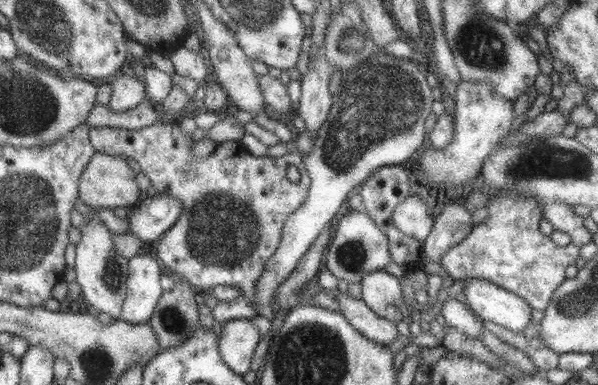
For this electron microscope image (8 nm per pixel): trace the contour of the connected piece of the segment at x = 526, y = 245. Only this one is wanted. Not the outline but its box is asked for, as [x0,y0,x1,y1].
[441,192,581,312]

